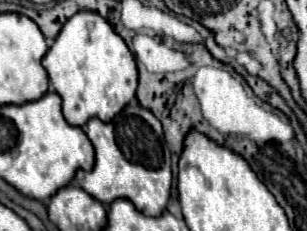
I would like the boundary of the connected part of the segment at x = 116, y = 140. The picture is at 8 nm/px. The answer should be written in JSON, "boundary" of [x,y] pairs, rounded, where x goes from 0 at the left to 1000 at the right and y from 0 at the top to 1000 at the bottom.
{"boundary":[[[443,437],[410,455],[352,532],[300,506],[274,541],[274,567],[313,645],[313,688],[293,740],[248,740],[248,801],[261,801],[326,879],[358,887],[371,861],[404,853],[423,861],[469,931],[521,931],[541,905],[560,818],[560,714],[528,541],[495,481],[476,481]]]}

